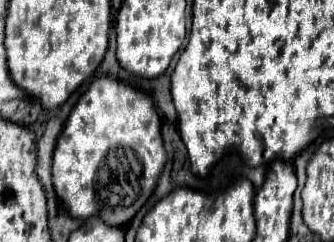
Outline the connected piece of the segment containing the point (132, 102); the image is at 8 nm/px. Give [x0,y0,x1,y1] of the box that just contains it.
[52,76,166,226]

